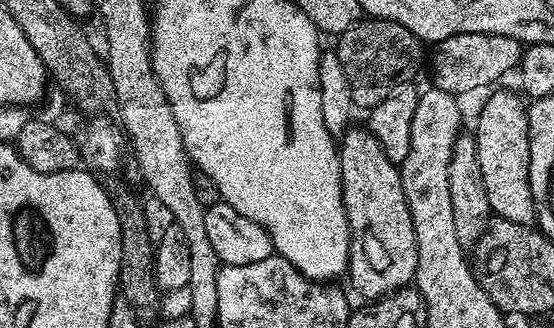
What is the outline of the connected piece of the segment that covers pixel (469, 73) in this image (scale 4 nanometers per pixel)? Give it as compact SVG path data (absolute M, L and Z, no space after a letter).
M462 32L448 36L433 46L432 81L433 88L463 97L464 94L482 87L493 86L508 71L519 66L523 44L510 36L490 35L484 32Z

